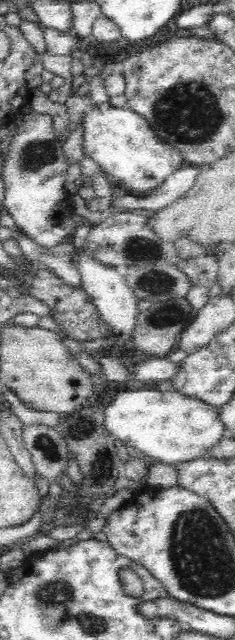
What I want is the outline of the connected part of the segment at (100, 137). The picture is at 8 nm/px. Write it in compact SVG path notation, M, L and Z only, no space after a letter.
M108 102L88 107L82 115L83 152L95 161L120 190L146 196L185 164L181 152L160 138L147 119L129 108L115 108Z

